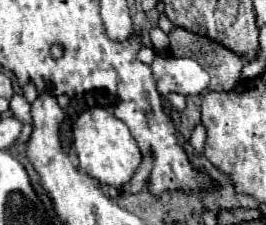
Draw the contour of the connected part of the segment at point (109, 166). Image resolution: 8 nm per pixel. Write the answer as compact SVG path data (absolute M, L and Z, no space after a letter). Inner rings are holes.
M90 108L78 116L72 128L74 134L74 148L80 160L80 170L88 176L96 178L102 184L108 184L112 188L122 188L134 174L134 170L142 162L142 154L138 150L136 140L132 138L128 126L108 114L104 108Z

